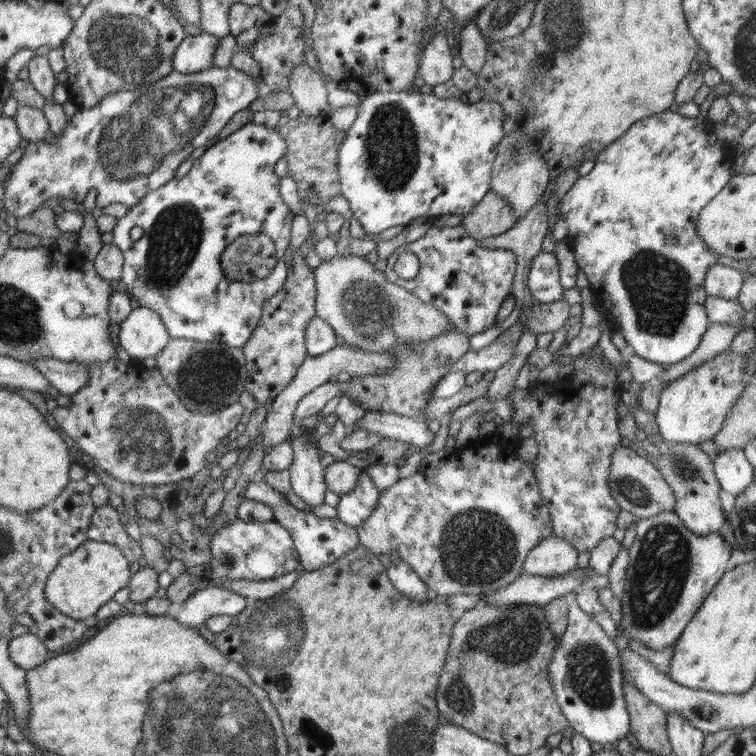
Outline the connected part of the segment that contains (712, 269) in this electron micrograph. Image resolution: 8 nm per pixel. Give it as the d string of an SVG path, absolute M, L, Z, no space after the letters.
M716 262L707 268L704 288L708 295L734 300L745 277L743 271Z

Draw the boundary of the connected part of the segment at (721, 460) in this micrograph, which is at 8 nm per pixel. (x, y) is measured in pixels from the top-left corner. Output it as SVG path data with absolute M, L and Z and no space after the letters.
M730 448L718 454L713 461L713 470L721 490L738 497L754 482L755 469L746 459L743 450Z

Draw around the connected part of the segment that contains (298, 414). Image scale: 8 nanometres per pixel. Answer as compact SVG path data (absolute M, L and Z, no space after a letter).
M350 380L345 383L324 383L312 389L297 404L294 418L306 418L323 412L327 402L334 397L341 397L350 386Z

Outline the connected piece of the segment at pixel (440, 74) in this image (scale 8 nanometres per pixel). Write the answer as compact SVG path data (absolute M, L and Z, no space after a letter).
M438 30L424 48L419 62L418 80L431 87L444 84L453 77L452 46L446 41L446 32Z

